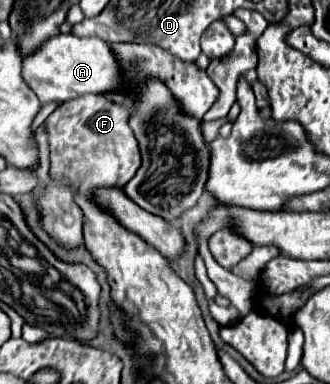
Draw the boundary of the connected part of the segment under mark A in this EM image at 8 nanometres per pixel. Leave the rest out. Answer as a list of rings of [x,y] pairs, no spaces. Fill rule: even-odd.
[[[53,35],[43,41],[33,53],[23,57],[23,81],[27,87],[45,103],[63,103],[85,93],[103,93],[119,87],[119,71],[115,71],[115,57],[107,41],[89,37],[81,39],[75,35]]]

